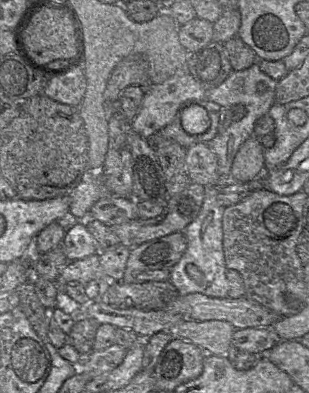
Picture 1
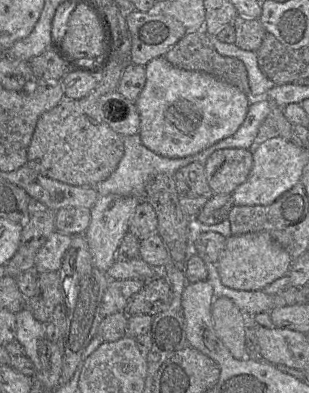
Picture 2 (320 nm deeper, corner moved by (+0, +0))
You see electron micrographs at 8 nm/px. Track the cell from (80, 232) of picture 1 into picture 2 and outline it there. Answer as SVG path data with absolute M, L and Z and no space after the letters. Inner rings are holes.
M55 230L39 249L35 258L34 270L37 273L59 272L72 237L73 235L63 234Z

